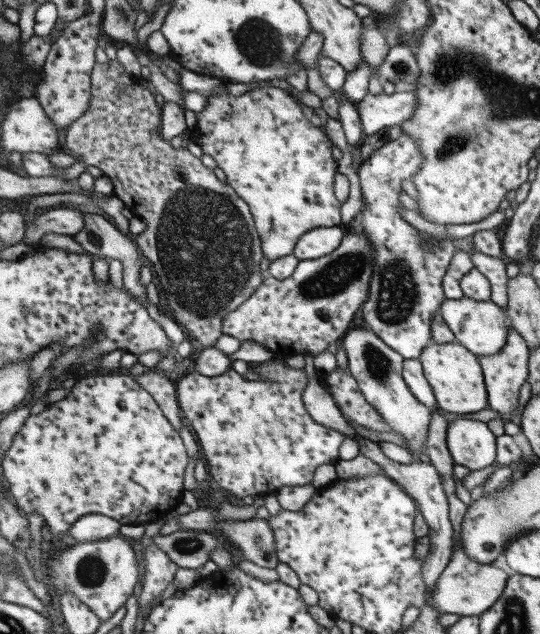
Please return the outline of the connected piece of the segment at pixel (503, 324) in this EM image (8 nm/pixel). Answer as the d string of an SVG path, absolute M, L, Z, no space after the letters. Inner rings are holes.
M445 298L439 310L441 318L445 320L445 324L453 333L455 342L463 346L477 356L491 356L497 354L499 348L505 346L505 338L507 338L507 316L503 308L489 301L476 301L473 298Z

